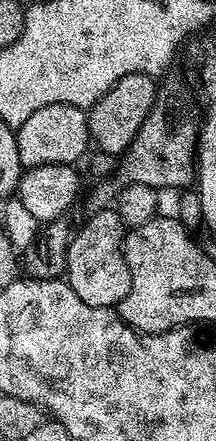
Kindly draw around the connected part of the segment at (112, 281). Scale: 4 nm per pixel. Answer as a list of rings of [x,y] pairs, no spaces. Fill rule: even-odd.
[[[106,209],[92,212],[88,216],[89,220],[81,228],[72,232],[69,240],[69,252],[67,253],[67,265],[65,275],[71,289],[79,297],[79,301],[87,301],[87,305],[96,307],[116,308],[118,303],[131,293],[131,269],[127,269],[125,260],[125,248],[123,246],[123,220],[116,210]]]

